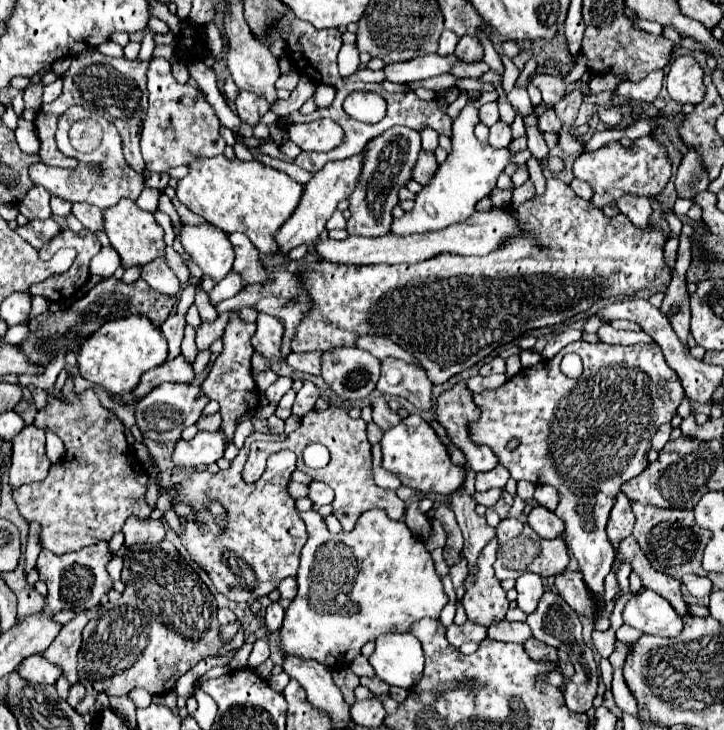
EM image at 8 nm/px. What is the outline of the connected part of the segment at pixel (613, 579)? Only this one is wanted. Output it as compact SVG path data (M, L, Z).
M617 560L617 562L613 564L613 570L611 570L605 578L605 601L607 602L613 600L620 592L617 576L615 576L615 572L617 572L619 566L621 566L621 562Z

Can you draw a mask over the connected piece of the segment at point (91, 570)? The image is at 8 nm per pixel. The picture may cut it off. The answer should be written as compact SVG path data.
M99 542L89 548L81 548L71 554L53 554L49 550L41 550L37 558L37 572L39 580L43 580L49 588L47 604L53 612L61 610L73 610L75 614L91 610L99 604L101 596L107 594L113 588L113 578L107 572L107 564L113 558L113 550L109 548L109 542Z

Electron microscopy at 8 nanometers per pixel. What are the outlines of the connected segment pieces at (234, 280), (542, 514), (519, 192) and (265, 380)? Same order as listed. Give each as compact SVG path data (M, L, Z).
M231 272L231 274L227 274L225 280L221 280L219 284L215 284L213 292L209 294L211 304L217 304L217 302L221 302L225 298L235 296L239 290L241 290L241 278L237 276L237 272Z
M535 506L527 516L529 526L541 536L541 538L557 538L565 536L565 522L557 518L551 510Z
M529 178L523 186L519 186L519 188L513 190L513 204L523 204L523 202L531 200L533 194L535 194L535 188L533 188L533 182Z
M261 372L261 374L255 374L255 382L257 382L257 388L263 392L263 390L267 390L273 382L277 382L277 374L275 372Z

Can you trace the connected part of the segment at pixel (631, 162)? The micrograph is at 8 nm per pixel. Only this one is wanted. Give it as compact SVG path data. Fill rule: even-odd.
M643 136L637 138L631 148L625 148L619 142L611 142L595 152L583 152L575 160L573 174L575 178L585 180L591 186L593 190L591 202L597 208L603 208L611 202L617 202L625 194L657 198L671 178L671 162L667 148L659 140L655 140L653 136Z

